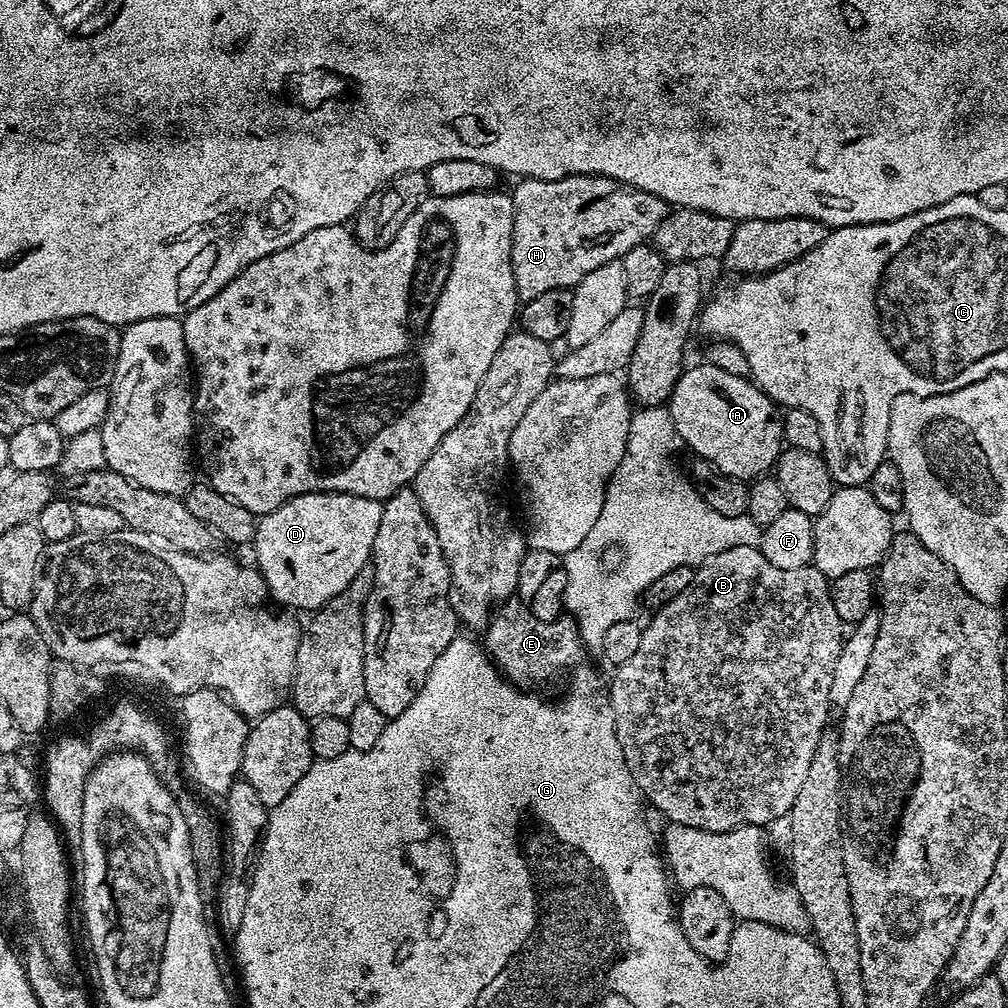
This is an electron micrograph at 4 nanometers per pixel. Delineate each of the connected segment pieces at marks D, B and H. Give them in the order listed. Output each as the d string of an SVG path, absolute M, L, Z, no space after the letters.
M311 492L310 494L296 496L282 506L278 506L278 510L259 517L254 541L254 549L256 548L256 561L254 561L254 564L260 575L264 577L267 595L270 594L278 603L285 604L288 607L285 609L288 610L296 610L292 608L315 610L321 608L326 602L330 602L330 598L342 594L342 590L346 590L346 586L350 586L350 582L354 582L354 578L369 563L372 547L374 546L374 534L378 534L378 522L382 522L383 509L384 505L381 501L362 498L354 494L346 494L345 492Z
M734 546L734 550L726 550L722 554L714 554L709 560L705 560L703 564L699 565L696 568L696 577L692 585L686 590L682 590L682 594L678 594L678 598L674 598L674 602L670 602L664 608L659 609L653 616L656 617L649 624L645 623L643 625L644 633L642 634L642 642L638 645L636 653L631 656L630 662L619 665L615 669L616 677L612 680L612 692L610 691L612 717L616 720L618 742L622 746L622 754L626 758L626 766L630 770L630 774L634 778L637 788L640 789L643 799L649 805L652 803L665 816L665 821L673 824L681 824L682 826L697 827L698 830L730 831L736 827L742 827L744 824L767 826L766 824L770 823L771 820L778 819L779 816L780 819L787 817L794 806L794 798L798 798L798 790L802 787L806 773L810 770L810 758L814 758L814 750L818 750L820 735L826 731L827 724L824 723L827 722L828 711L830 711L828 702L830 698L830 682L834 682L834 666L838 662L838 654L840 653L842 643L842 625L837 612L834 610L832 589L828 577L822 575L814 566L799 568L798 570L778 570L778 566L770 566L770 562L766 562L766 558L760 553L759 548Z
M563 176L562 178L558 178L557 180L529 180L527 178L521 179L519 181L520 184L516 189L511 189L510 195L512 197L512 205L514 206L514 234L512 235L512 265L514 266L514 286L516 287L516 295L519 297L521 301L533 300L534 298L538 298L538 294L546 294L546 290L558 290L559 288L571 288L575 289L575 286L578 282L582 282L582 278L586 278L586 274L590 274L590 270L598 270L598 266L606 266L606 262L614 262L615 260L619 260L620 257L626 254L626 250L634 250L634 246L638 246L639 244L651 241L653 237L656 235L656 231L658 230L658 226L662 226L662 222L669 214L670 205L663 200L662 198L658 198L654 194L650 194L646 190L638 190L633 184L623 184L622 182L618 182L614 178L606 178L605 176Z

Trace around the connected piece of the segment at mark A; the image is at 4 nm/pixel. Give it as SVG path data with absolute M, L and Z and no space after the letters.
M696 364L685 367L672 396L666 403L670 418L674 418L677 437L699 459L710 462L722 474L736 480L751 482L758 476L771 473L780 457L784 442L784 421L776 401L766 395L747 375L739 376L728 368L716 364Z

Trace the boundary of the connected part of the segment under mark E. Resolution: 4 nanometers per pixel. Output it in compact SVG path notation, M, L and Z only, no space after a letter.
M518 598L506 600L495 609L482 636L483 647L501 673L520 686L532 686L528 684L554 675L559 668L575 669L586 655L580 631L571 616L564 614L558 620L539 620Z

